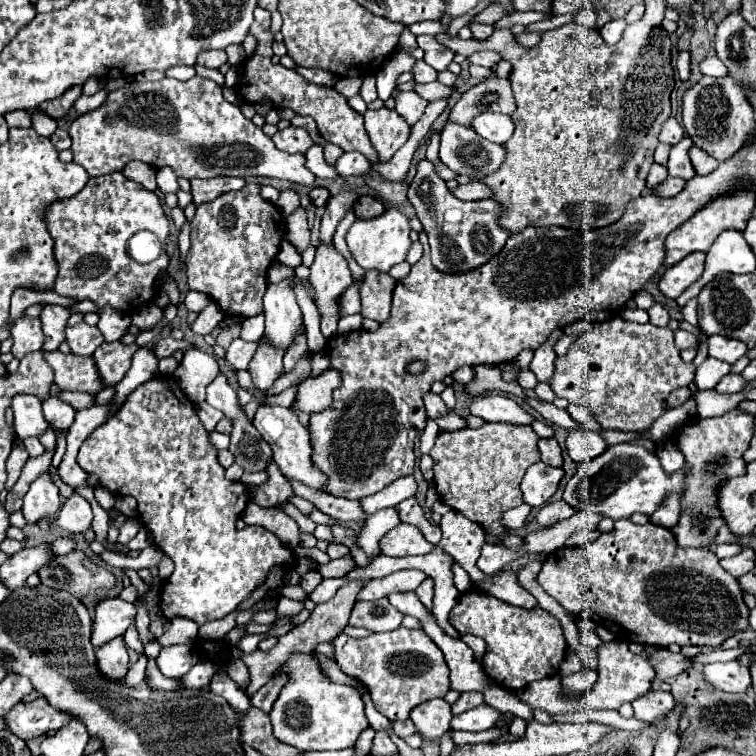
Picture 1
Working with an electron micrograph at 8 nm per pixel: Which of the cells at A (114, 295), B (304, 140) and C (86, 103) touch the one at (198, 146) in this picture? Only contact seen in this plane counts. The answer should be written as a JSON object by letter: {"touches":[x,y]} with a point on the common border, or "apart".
{"A":{"touches":[106,173]},"B":{"touches":[284,151]},"C":{"touches":[93,109]}}

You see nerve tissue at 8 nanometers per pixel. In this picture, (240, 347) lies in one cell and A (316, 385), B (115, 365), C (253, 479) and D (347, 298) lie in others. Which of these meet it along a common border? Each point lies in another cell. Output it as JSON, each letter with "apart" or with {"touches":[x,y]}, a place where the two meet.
{"A":"apart","B":"apart","C":"apart","D":"apart"}

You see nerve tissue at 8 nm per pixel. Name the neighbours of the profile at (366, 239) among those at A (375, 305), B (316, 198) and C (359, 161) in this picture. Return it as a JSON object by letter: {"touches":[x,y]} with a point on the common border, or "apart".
{"A":{"touches":[378,270]},"B":"apart","C":"apart"}

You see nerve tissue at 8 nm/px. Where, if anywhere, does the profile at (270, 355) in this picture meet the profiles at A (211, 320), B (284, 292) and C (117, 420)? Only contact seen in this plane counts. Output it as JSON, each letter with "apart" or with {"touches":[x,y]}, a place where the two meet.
{"A":"apart","B":{"touches":[273,343]},"C":"apart"}

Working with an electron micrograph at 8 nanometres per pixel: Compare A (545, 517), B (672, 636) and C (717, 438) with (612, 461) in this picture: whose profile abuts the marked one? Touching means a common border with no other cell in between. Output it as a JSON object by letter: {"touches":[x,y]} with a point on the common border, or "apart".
{"A":{"touches":[568,504]},"B":{"touches":[621,518]},"C":{"touches":[684,482]}}

